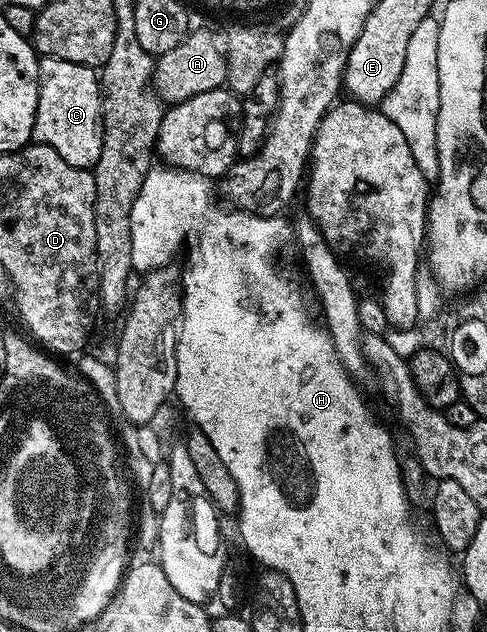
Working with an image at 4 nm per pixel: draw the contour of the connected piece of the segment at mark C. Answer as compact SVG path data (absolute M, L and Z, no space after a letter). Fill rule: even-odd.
M40 57L38 107L32 128L35 144L54 147L70 167L92 169L98 163L98 155L102 155L103 114L97 70L66 59Z

